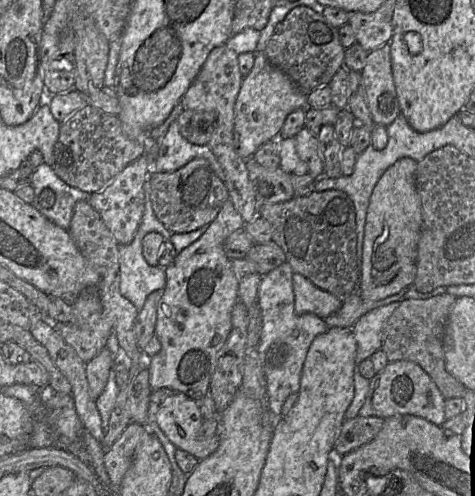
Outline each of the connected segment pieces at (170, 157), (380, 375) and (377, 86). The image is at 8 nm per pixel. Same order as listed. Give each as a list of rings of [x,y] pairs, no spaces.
[[[173,121],[159,141],[158,154],[152,166],[150,164],[150,174],[175,171],[194,158],[206,159],[215,175],[224,182],[223,169],[210,148],[189,143],[180,135],[177,122]]]
[[[399,360],[388,362],[382,371],[376,373],[373,378],[370,379],[369,391],[358,415],[362,417],[379,417],[382,419],[398,415],[415,415],[427,419],[438,426],[442,426],[447,420],[445,404],[446,399],[440,392],[436,383],[420,365],[409,360]]]
[[[389,44],[368,52],[360,74],[374,124],[392,124],[402,114],[393,81]]]

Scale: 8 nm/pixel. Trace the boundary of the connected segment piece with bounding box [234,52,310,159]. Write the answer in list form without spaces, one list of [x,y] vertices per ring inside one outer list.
[[[263,52],[255,54],[250,73],[243,78],[234,106],[234,148],[243,159],[253,156],[256,150],[279,135],[286,117],[307,106],[307,94],[303,93],[282,71],[270,64]]]

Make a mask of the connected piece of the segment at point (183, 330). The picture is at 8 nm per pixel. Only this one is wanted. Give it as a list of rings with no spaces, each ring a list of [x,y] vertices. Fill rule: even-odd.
[[[228,198],[216,218],[206,227],[201,237],[179,252],[165,268],[166,285],[157,305],[157,320],[154,335],[161,349],[146,360],[149,384],[152,390],[167,388],[175,393],[184,393],[193,400],[209,395],[209,383],[213,374],[217,353],[224,346],[231,331],[231,314],[238,300],[238,279],[231,267],[231,260],[224,250],[225,240],[236,230],[244,228],[245,222]]]

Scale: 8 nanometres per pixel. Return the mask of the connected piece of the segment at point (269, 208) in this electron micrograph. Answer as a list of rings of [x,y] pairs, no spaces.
[[[341,190],[312,191],[304,196],[275,204],[258,207],[259,216],[273,227],[272,241],[284,252],[286,261],[294,273],[300,274],[316,287],[325,290],[344,302],[354,292],[359,293],[359,269],[357,259],[356,212],[352,199]]]

